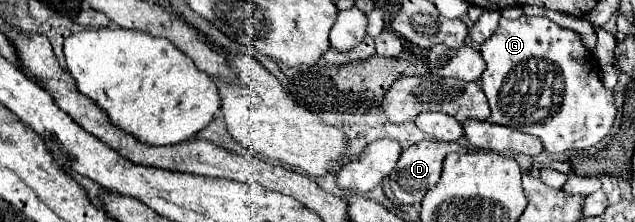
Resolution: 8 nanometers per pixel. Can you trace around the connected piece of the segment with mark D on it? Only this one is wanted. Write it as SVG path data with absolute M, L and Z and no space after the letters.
M424 139L408 149L402 151L394 171L390 173L390 185L392 185L392 193L396 195L396 199L400 203L420 203L422 197L432 189L436 187L436 183L440 181L440 173L442 173L442 163L444 163L444 157L448 153L452 152L465 152L466 147L458 145L458 143L440 143L440 141L434 141L434 139Z

